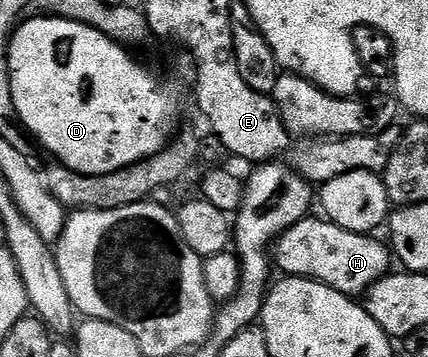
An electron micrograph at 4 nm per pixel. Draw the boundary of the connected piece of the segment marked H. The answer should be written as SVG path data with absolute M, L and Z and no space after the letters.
M327 218L312 219L300 220L275 241L274 264L281 268L284 276L305 276L356 298L367 293L374 282L389 275L394 257L385 241L383 244L375 240L377 237L372 234L342 230Z

